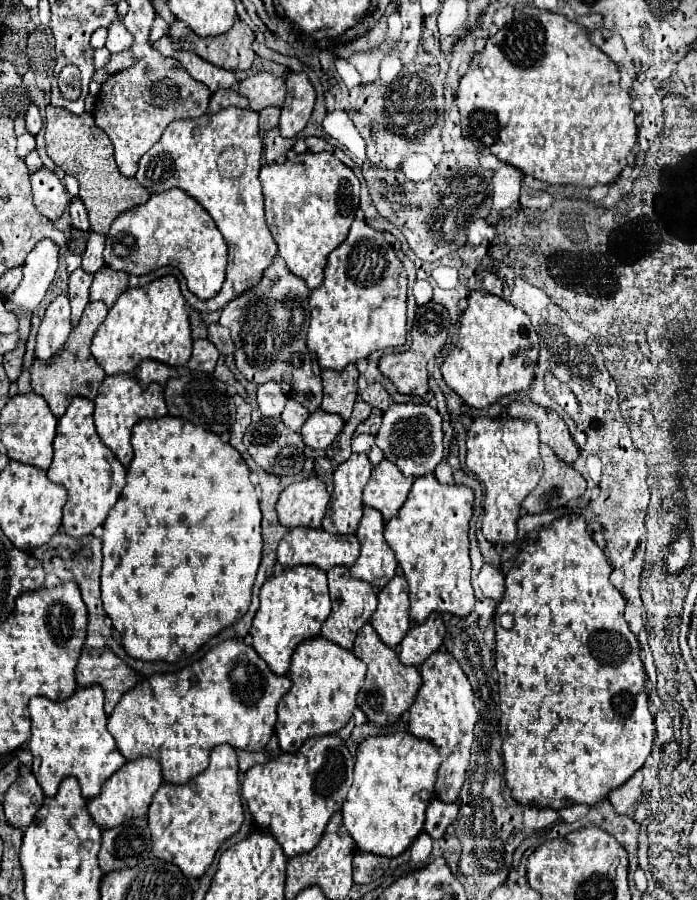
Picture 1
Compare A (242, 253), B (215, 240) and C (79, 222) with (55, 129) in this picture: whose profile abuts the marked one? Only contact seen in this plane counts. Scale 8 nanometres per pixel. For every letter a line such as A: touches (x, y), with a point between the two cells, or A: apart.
A: touches (142, 185)
B: touches (126, 211)
C: touches (85, 210)

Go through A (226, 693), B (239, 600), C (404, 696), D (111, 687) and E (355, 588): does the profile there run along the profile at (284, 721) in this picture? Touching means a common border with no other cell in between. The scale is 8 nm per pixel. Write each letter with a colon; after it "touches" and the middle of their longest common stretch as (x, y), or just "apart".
A: touches (279, 701)
B: apart
C: touches (365, 674)
D: apart
E: touches (335, 643)

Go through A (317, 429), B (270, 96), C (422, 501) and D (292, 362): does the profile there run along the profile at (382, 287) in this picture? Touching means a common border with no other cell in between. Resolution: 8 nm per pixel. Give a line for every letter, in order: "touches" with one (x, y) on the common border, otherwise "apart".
A: apart
B: apart
C: apart
D: touches (307, 331)

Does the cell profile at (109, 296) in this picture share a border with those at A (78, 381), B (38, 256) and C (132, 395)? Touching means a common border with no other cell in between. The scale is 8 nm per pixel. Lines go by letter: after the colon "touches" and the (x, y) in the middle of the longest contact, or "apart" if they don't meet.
A: touches (100, 301)
B: apart
C: apart

